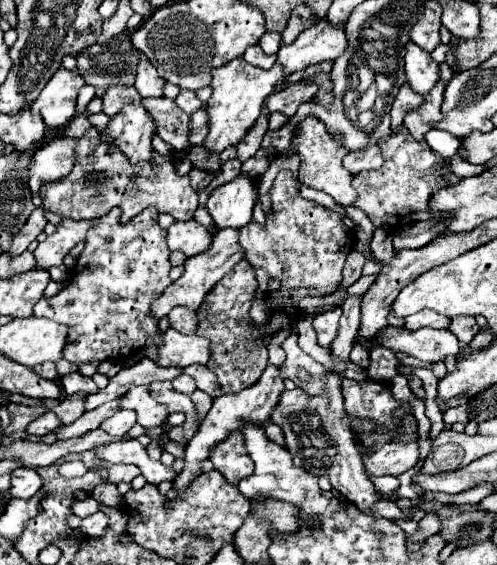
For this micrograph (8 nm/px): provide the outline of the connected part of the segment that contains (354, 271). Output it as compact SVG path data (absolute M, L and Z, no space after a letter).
M351 251L349 257L347 257L347 261L345 261L345 267L343 267L343 281L339 283L339 287L343 287L343 289L351 287L351 285L361 277L363 265L365 265L365 257L363 257L363 253L359 253L359 251Z

